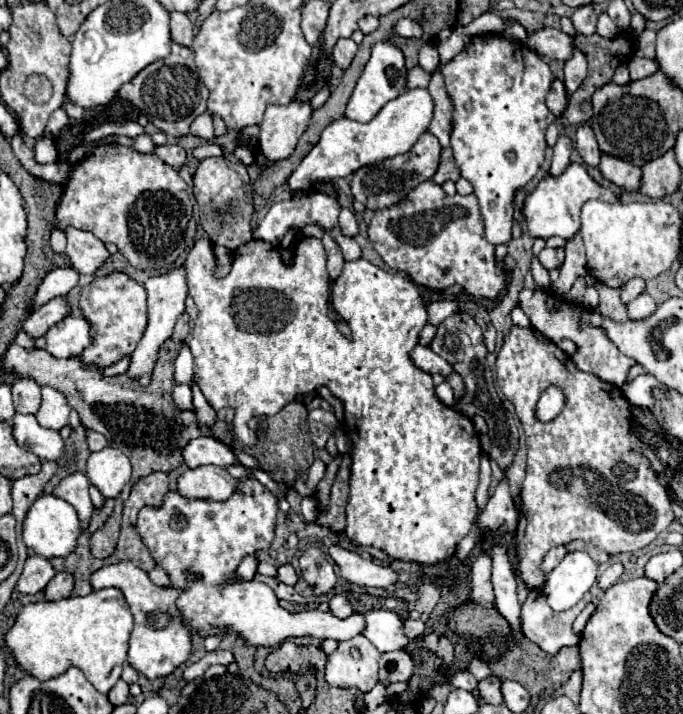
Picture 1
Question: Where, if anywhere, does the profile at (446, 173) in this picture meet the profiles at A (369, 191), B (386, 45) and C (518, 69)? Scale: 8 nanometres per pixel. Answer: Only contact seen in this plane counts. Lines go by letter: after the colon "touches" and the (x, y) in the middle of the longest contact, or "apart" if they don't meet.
A: touches (438, 164)
B: apart
C: touches (455, 161)

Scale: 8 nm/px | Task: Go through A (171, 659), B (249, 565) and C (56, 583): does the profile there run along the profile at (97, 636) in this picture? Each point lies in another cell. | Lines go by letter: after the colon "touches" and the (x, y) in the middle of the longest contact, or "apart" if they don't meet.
A: touches (129, 611)
B: apart
C: touches (59, 599)

